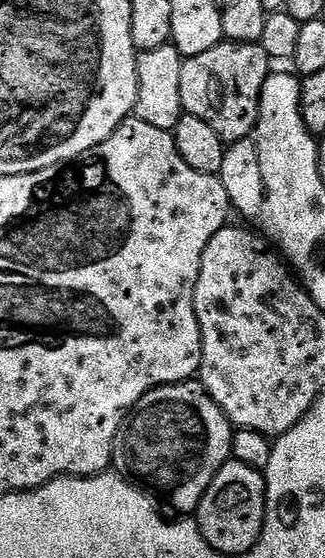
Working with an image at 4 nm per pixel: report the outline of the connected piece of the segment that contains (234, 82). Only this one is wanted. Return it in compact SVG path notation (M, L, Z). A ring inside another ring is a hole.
M230 43L207 49L207 53L188 56L179 77L179 93L184 114L207 121L226 144L246 139L255 129L263 85L271 74L271 60L260 43Z

